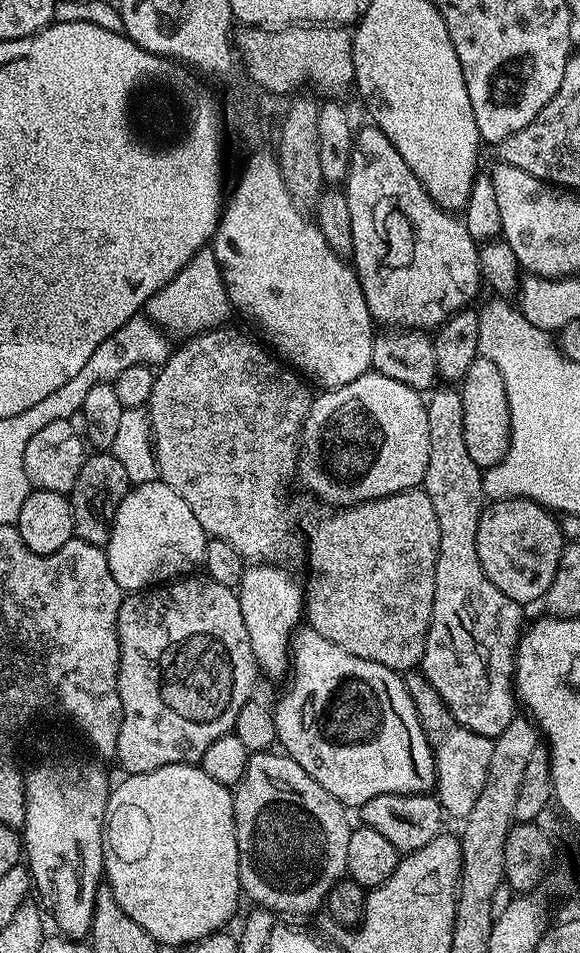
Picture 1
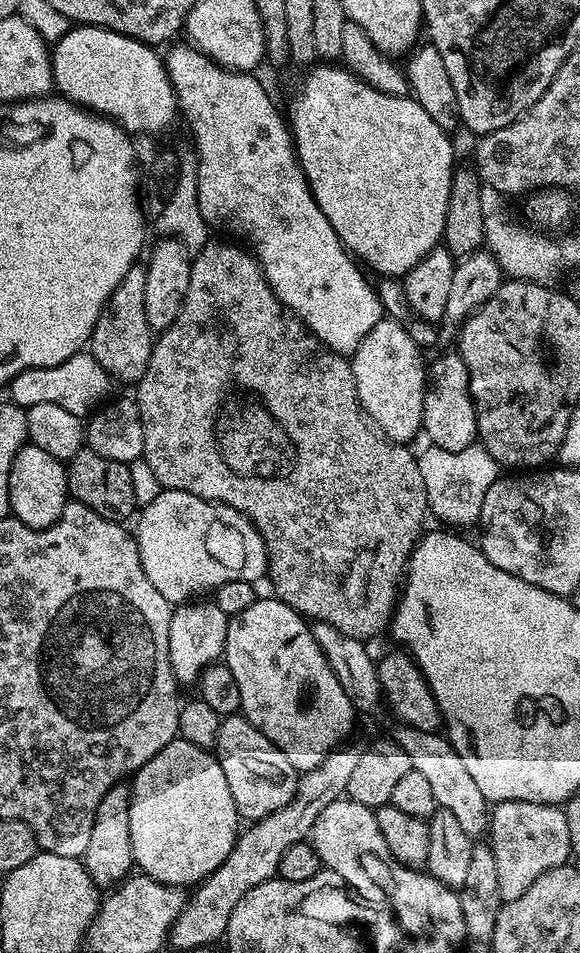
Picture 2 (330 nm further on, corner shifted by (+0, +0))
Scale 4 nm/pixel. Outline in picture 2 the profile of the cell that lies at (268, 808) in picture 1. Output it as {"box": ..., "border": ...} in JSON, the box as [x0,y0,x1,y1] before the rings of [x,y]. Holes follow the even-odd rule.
{"box":[214,714,298,822],"border":[[[243,714],[221,719],[214,755],[222,766],[222,774],[226,774],[226,783],[230,785],[230,794],[234,794],[234,806],[241,821],[255,822],[266,818],[295,798],[298,779],[295,766]]]}

